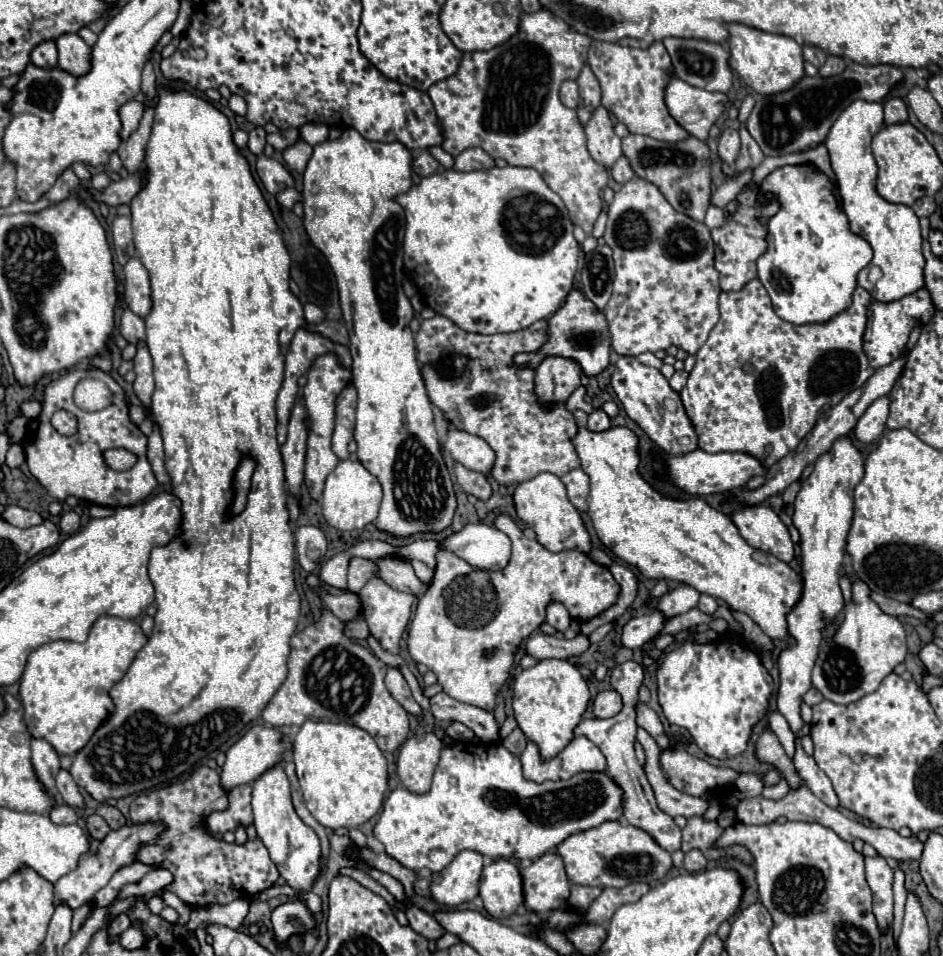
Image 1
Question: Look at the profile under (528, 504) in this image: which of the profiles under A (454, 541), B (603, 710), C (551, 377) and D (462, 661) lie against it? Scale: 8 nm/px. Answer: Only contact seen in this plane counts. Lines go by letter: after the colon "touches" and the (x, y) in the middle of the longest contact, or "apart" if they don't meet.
A: apart
B: apart
C: apart
D: touches (560, 550)

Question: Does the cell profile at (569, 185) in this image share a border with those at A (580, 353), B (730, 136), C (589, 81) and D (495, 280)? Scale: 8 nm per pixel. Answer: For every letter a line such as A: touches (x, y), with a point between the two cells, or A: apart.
A: apart
B: apart
C: touches (578, 118)
D: touches (548, 186)

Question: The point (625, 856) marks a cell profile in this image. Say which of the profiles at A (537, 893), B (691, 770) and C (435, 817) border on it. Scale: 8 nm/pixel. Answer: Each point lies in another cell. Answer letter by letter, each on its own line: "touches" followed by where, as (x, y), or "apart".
A: touches (563, 865)
B: apart
C: touches (585, 830)

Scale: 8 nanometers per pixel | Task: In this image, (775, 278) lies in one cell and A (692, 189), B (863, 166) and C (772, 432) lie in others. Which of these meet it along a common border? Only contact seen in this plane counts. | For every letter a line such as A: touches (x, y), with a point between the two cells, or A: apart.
A: apart
B: touches (855, 232)
C: touches (807, 322)

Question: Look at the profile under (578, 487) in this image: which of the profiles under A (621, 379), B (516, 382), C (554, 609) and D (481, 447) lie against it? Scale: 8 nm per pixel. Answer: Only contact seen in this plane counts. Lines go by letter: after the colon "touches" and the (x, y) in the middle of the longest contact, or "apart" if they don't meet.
A: apart
B: touches (569, 470)
C: apart
D: apart

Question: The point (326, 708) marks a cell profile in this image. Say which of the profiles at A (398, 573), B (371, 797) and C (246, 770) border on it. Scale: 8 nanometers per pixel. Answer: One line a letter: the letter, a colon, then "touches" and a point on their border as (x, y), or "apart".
A: apart
B: touches (347, 723)
C: touches (270, 725)

